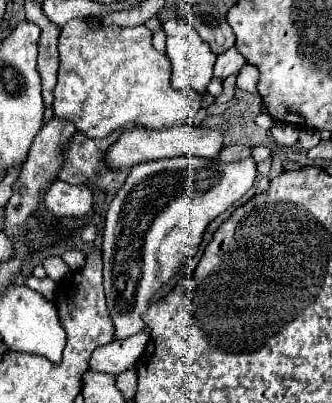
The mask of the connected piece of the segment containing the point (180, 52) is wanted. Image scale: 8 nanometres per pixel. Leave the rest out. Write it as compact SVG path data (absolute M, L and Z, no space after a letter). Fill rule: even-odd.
M170 18L164 22L164 30L166 30L166 54L172 62L172 86L176 90L192 88L198 94L206 94L206 84L212 80L212 66L216 62L216 54L186 20Z

